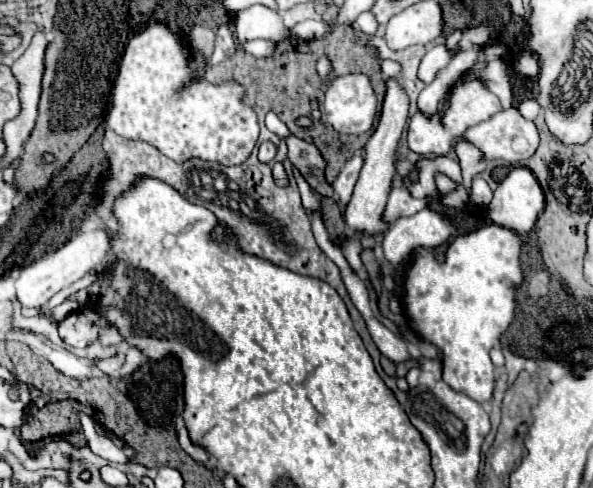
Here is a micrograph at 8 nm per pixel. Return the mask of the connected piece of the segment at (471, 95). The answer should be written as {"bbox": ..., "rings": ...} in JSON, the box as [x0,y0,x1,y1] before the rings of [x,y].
{"bbox":[408,44,506,156],"rings":[[[492,44],[492,46],[486,46],[480,50],[478,54],[478,60],[474,62],[474,66],[466,72],[466,76],[462,76],[462,80],[458,80],[450,90],[448,90],[448,108],[444,114],[422,114],[422,112],[416,112],[412,118],[410,118],[410,126],[408,126],[408,148],[420,156],[442,156],[442,154],[448,154],[454,146],[454,142],[458,138],[464,136],[464,132],[470,128],[470,126],[476,126],[484,120],[490,120],[496,112],[502,110],[502,104],[500,104],[500,98],[494,96],[488,86],[484,84],[484,80],[480,78],[480,70],[486,68],[486,64],[490,60],[496,60],[496,58],[502,58],[506,54],[506,48],[500,46],[500,44]]]}

